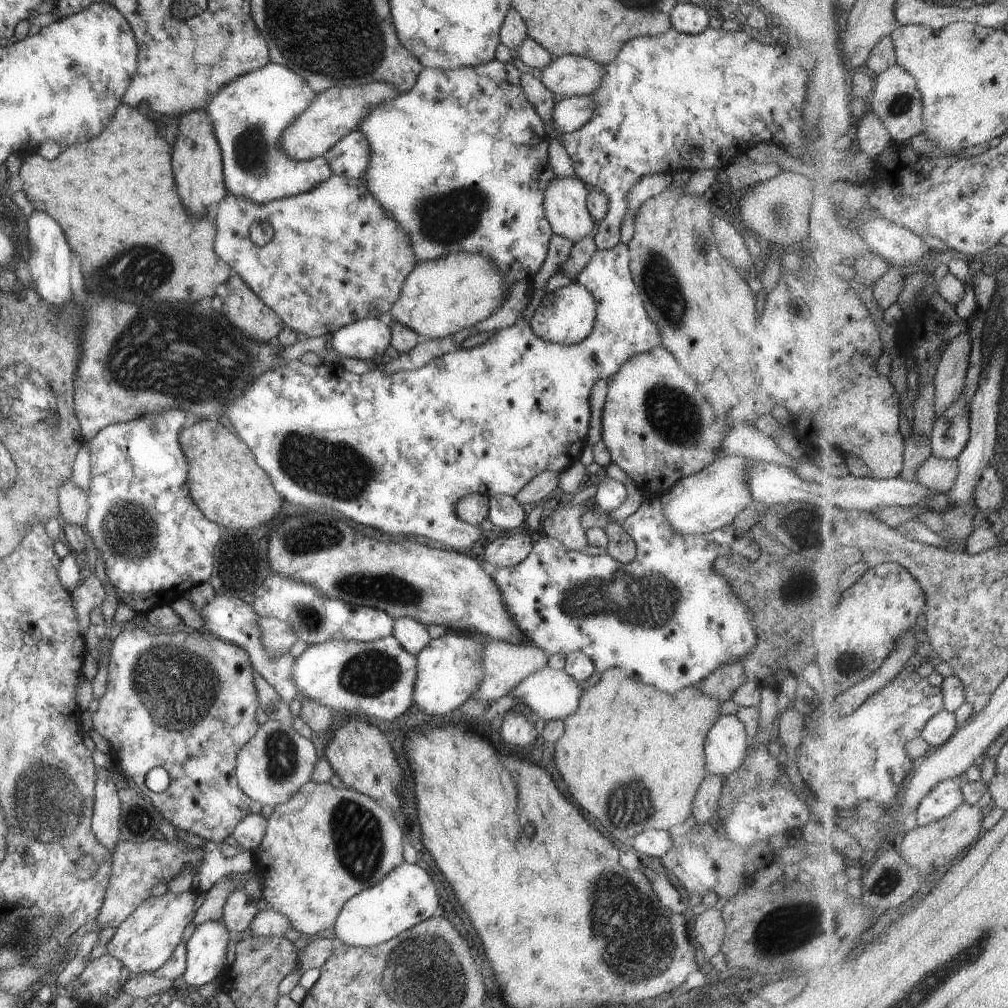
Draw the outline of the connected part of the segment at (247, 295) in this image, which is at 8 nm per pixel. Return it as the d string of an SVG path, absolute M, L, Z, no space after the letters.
M232 275L225 283L227 296L221 312L243 335L256 342L273 341L284 328L283 322L241 281Z

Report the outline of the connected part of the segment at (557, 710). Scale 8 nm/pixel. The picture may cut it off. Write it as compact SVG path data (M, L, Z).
M544 667L525 676L508 694L547 722L573 714L581 690L563 670Z

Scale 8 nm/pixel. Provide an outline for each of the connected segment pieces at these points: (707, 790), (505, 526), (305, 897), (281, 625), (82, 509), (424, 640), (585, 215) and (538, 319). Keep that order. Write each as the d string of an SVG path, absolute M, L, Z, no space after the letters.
M705 775L697 786L697 792L691 802L691 814L697 824L708 822L713 812L717 810L717 800L724 777L720 775Z
M495 494L488 498L487 520L494 525L495 531L508 532L525 522L522 507L513 497Z
M315 781L305 782L287 802L276 805L273 812L266 817L266 832L262 842L255 849L255 866L253 872L261 881L263 888L261 898L267 903L270 910L281 914L290 923L289 927L305 935L317 935L319 932L330 929L334 925L339 910L343 904L360 891L366 890L379 883L393 868L399 867L406 862L404 857L405 848L402 844L403 832L397 823L393 812L385 808L381 803L370 797L354 792L352 789L333 788L328 782L317 783Z
M255 618L257 630L259 630L259 642L263 652L269 658L279 658L287 653L289 646L297 641L297 634L287 622L279 622L275 618Z
M71 480L63 482L58 492L58 506L60 522L83 526L88 511L87 494L85 490L77 488Z
M409 617L394 620L391 636L407 654L413 655L417 655L430 642L426 626Z
M575 176L553 178L545 188L542 208L552 235L575 243L590 236L595 221L586 210L589 188Z
M571 281L567 286L555 290L555 292L545 293L539 306L535 308L528 326L531 333L543 341L559 345L571 345L581 342L591 333L593 318L595 318L593 296L581 284Z

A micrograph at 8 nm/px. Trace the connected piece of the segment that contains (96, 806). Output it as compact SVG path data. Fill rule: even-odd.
M98 768L90 823L97 842L110 852L121 840L118 828L120 801L111 776L111 771Z

